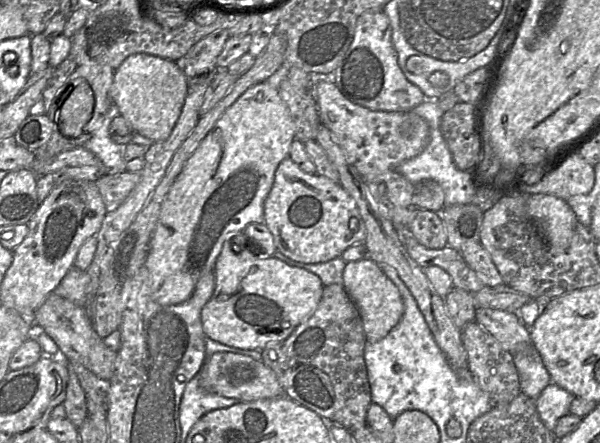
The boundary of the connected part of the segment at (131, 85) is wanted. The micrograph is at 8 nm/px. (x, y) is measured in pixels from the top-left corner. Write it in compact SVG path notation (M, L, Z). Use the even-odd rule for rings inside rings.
M134 54L114 71L110 99L118 114L131 124L134 132L151 142L159 142L170 135L181 113L187 91L186 76L175 61L148 54Z

